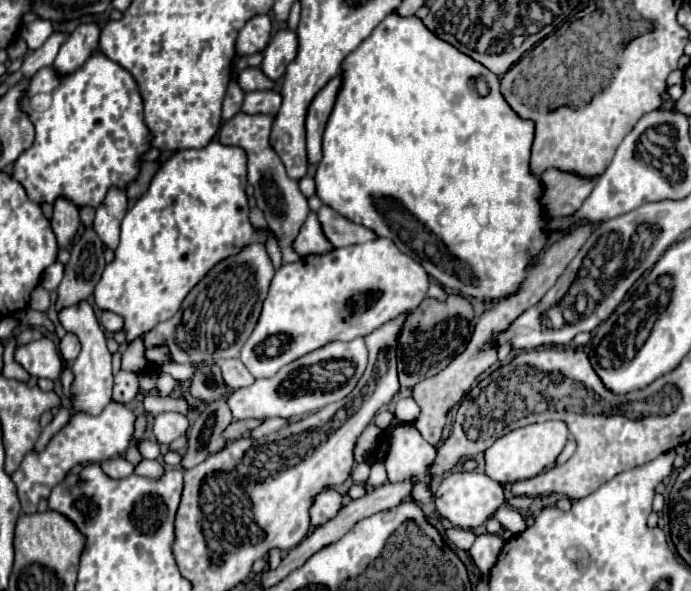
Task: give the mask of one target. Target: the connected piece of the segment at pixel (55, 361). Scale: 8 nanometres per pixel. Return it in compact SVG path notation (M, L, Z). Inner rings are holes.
M49 338L19 346L15 350L15 360L35 378L57 380L63 372L63 358Z

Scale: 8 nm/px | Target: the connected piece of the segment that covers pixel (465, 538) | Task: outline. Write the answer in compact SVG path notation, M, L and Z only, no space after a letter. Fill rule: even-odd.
M447 528L445 536L461 550L469 550L473 540L475 540L475 534L471 530L463 530L463 528Z

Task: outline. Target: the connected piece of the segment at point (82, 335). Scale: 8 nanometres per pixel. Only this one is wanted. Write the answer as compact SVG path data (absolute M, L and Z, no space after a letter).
M79 302L67 310L59 312L59 320L67 332L73 332L81 340L81 352L71 362L73 384L71 384L71 404L75 412L97 416L103 408L111 402L111 388L113 388L113 374L111 374L111 352L107 350L103 328L97 322L93 308L89 302Z

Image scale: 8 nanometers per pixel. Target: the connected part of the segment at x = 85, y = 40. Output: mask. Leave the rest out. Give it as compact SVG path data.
M97 22L79 24L73 30L73 34L63 42L53 64L59 70L59 74L67 76L67 74L73 74L79 66L83 66L83 62L91 56L91 52L99 44L99 32L101 28Z

